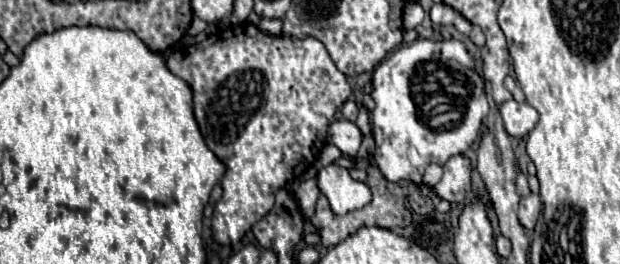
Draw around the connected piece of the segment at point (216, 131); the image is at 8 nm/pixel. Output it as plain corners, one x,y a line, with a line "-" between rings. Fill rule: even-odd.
250,23
236,25
234,31
224,29
214,33
206,41
190,45
188,51
176,49
168,55
166,63
174,75
182,77
192,87
194,115
206,145
226,165
226,175
222,179
224,193
214,207
214,239
220,245
238,245
244,233
250,231
252,225
270,211
270,207
274,207
278,189
296,177
296,167
306,171
314,163
316,145
326,143
326,133
330,127
326,115
334,115
336,109
346,103
352,93
350,83
346,75
336,69
324,43
318,39
270,35

